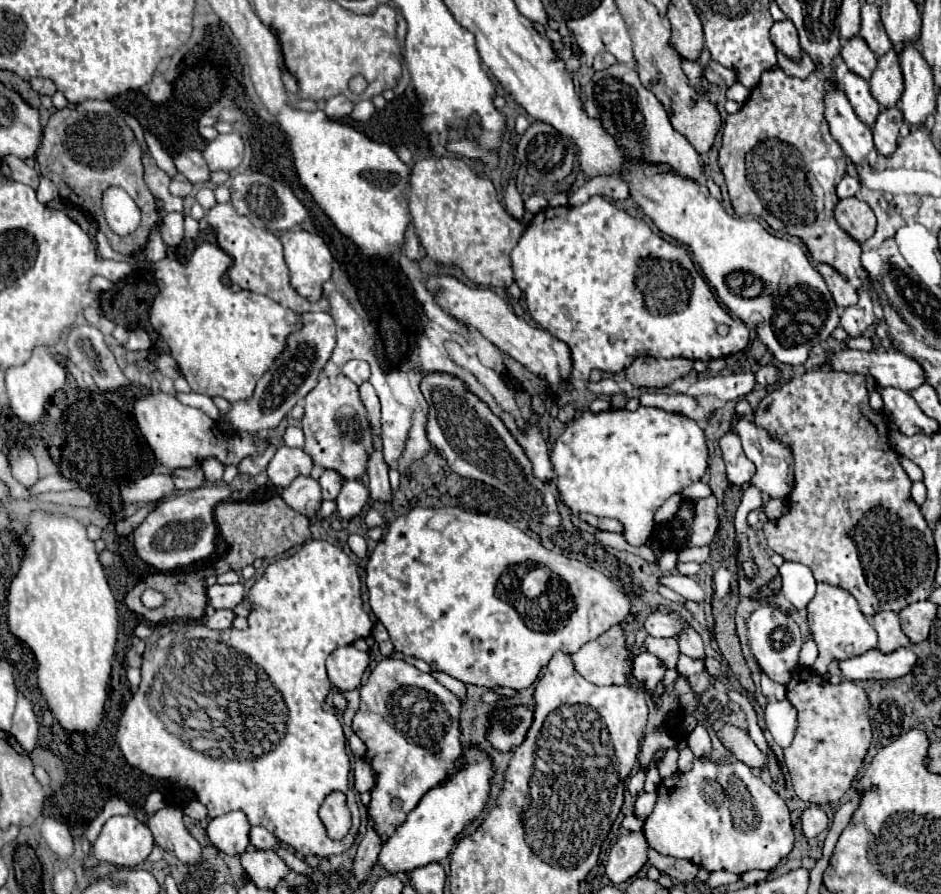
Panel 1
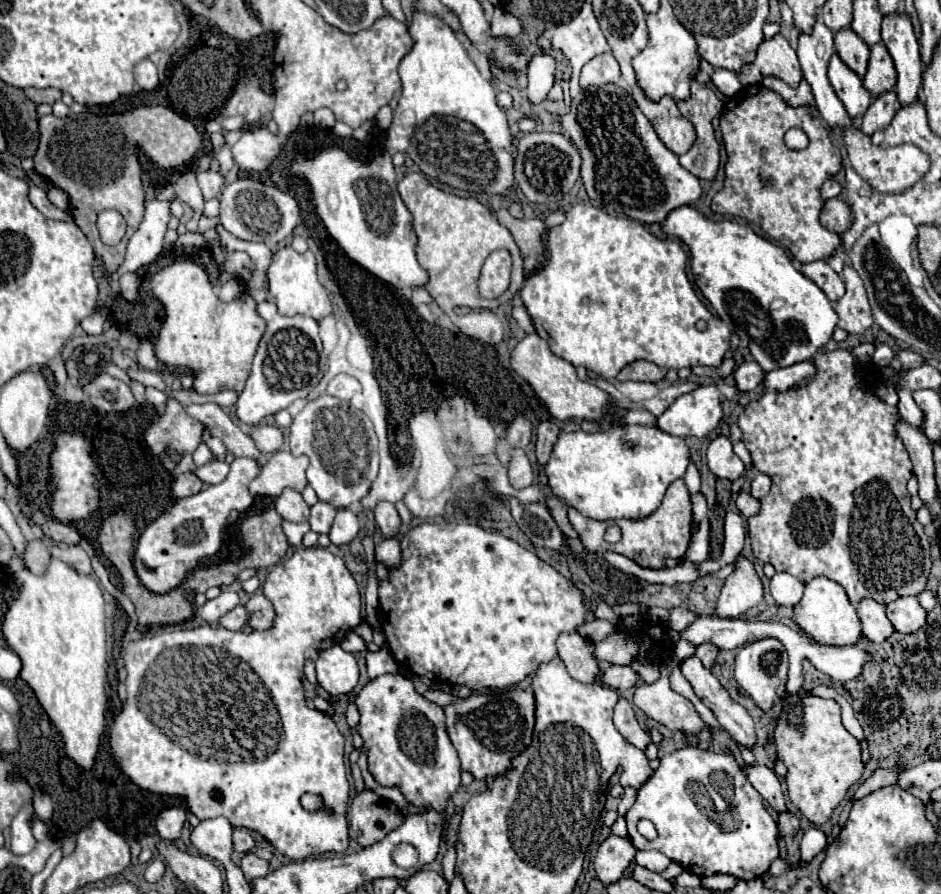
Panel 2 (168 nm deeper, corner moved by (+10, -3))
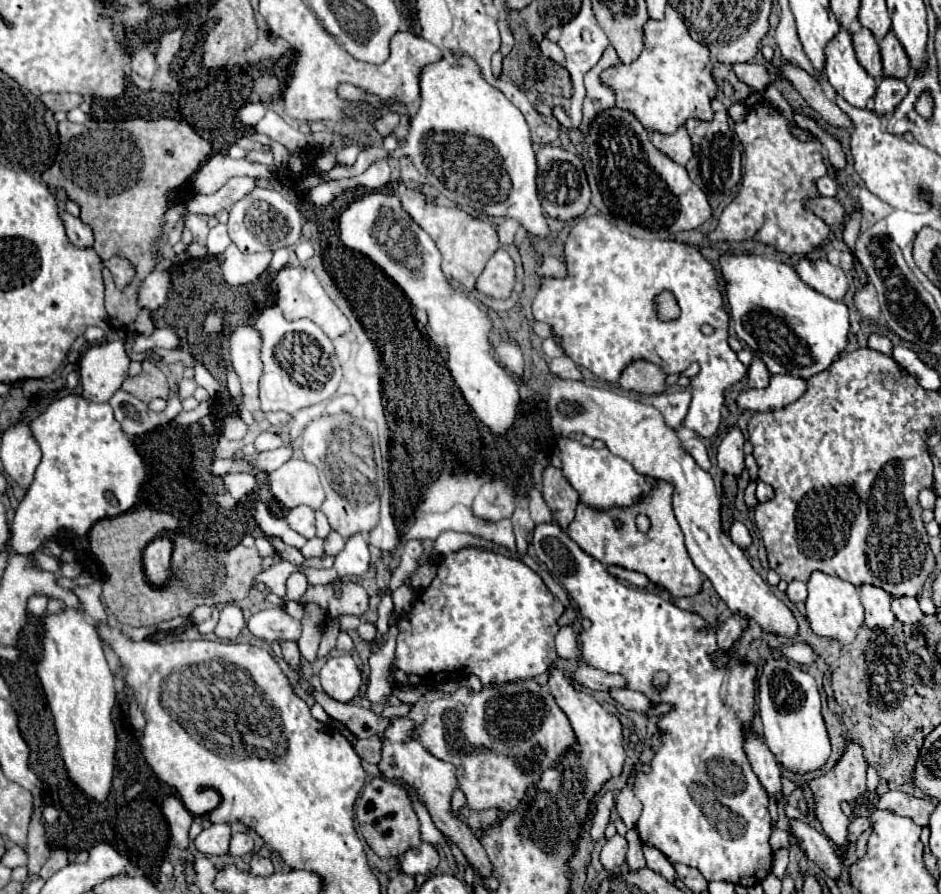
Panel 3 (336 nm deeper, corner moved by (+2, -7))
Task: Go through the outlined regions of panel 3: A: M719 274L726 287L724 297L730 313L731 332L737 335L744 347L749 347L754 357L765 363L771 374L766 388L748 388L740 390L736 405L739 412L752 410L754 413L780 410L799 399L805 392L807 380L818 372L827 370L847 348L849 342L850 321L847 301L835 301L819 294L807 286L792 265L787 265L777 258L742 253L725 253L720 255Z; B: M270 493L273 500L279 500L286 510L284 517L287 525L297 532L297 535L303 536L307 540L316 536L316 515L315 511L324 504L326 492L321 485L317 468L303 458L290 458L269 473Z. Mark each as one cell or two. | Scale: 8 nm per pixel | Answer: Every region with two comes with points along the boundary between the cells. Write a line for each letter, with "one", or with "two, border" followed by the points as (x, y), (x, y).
A: two, border (771, 375), (795, 375), (806, 380)
B: two, border (286, 510), (304, 504), (314, 511)

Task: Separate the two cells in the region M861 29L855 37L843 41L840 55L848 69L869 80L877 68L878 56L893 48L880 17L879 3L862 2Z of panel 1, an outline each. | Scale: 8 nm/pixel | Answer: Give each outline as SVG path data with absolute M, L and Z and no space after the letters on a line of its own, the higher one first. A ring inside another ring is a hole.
M862 2L860 8L861 29L858 35L867 41L875 56L882 56L893 48L880 17L879 3Z
M858 34L843 41L840 55L845 60L848 69L865 80L869 80L873 71L877 68L878 56L872 53L867 41Z

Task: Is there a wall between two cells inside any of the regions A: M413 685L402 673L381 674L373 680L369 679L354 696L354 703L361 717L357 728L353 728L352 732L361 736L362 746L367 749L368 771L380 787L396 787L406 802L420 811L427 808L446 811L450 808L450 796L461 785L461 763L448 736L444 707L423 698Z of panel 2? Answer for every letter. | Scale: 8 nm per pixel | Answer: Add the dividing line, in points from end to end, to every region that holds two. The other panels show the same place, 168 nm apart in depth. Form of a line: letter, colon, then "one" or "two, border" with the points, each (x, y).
A: one

